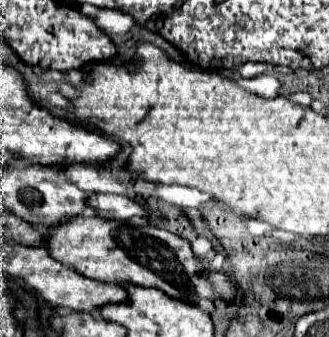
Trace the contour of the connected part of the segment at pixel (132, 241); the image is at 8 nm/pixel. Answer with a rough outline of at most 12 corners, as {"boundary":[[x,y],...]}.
{"boundary":[[97,215],[49,229],[57,261],[113,285],[161,289],[211,311],[233,303],[189,241]]}

